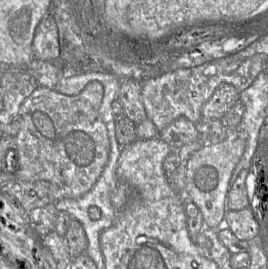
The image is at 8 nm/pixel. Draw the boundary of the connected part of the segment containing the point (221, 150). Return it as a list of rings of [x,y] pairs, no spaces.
[[[233,129],[229,131],[224,141],[217,144],[204,144],[187,162],[185,197],[191,199],[201,211],[205,227],[215,229],[224,219],[231,176],[244,153],[246,141],[246,132]]]

